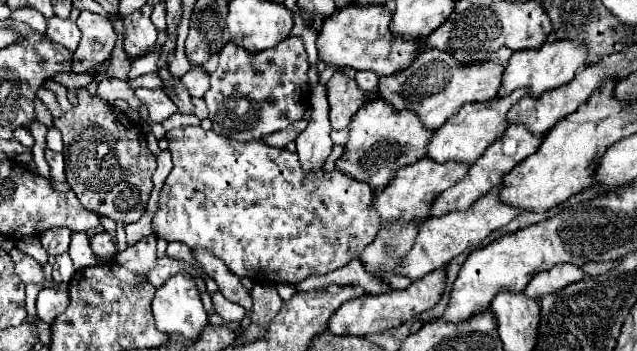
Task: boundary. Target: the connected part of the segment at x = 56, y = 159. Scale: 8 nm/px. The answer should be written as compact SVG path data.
M45 149L45 159L47 159L49 167L51 167L51 179L55 179L55 181L65 181L63 155L61 155L61 153L55 153L55 151L51 151L51 149Z

